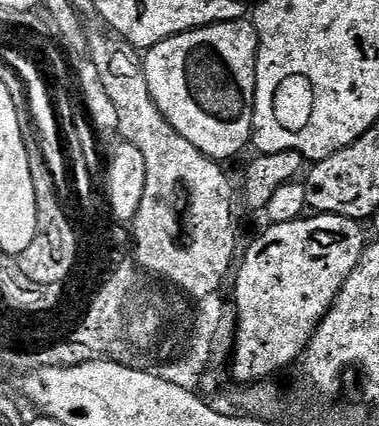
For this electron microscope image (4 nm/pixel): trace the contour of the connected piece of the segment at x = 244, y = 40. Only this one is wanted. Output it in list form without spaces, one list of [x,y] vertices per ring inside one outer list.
[[[252,19],[208,24],[206,28],[192,28],[189,32],[167,38],[144,53],[143,67],[151,98],[167,122],[171,122],[173,129],[203,155],[226,162],[239,155],[245,147],[250,147],[257,81],[257,31]]]

